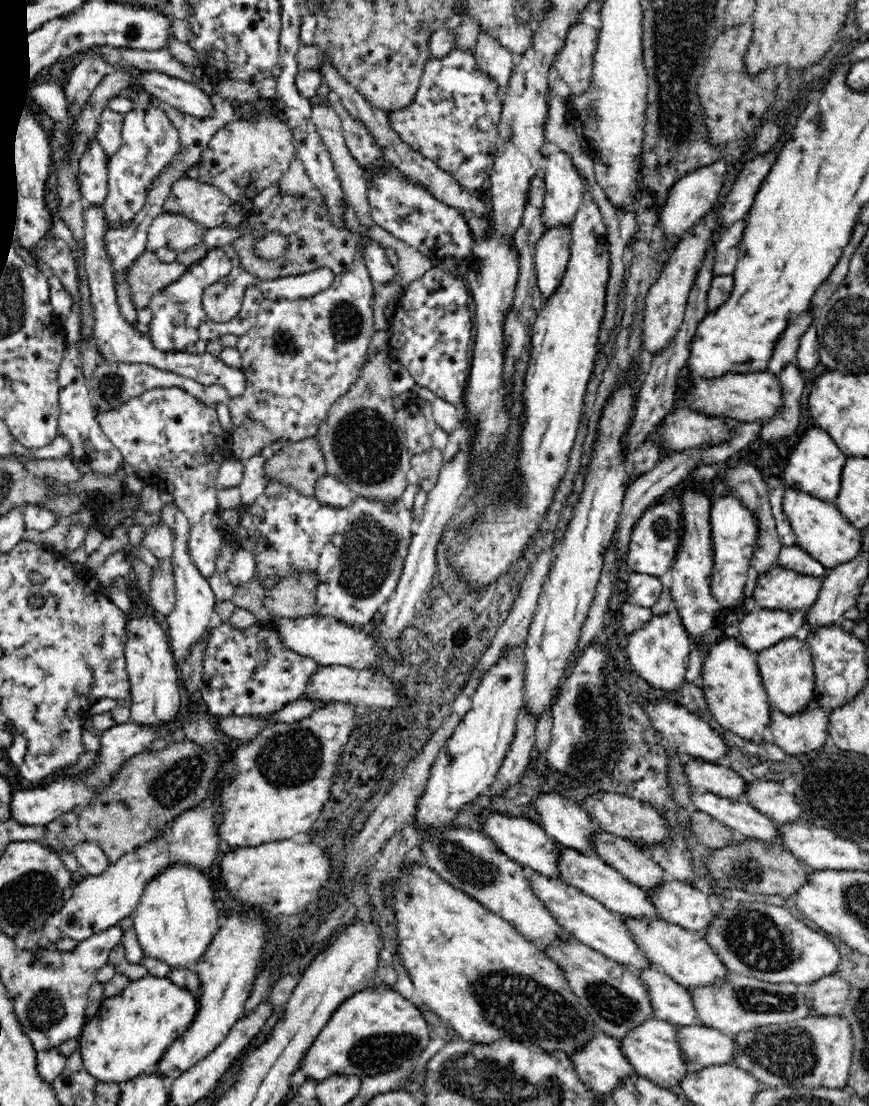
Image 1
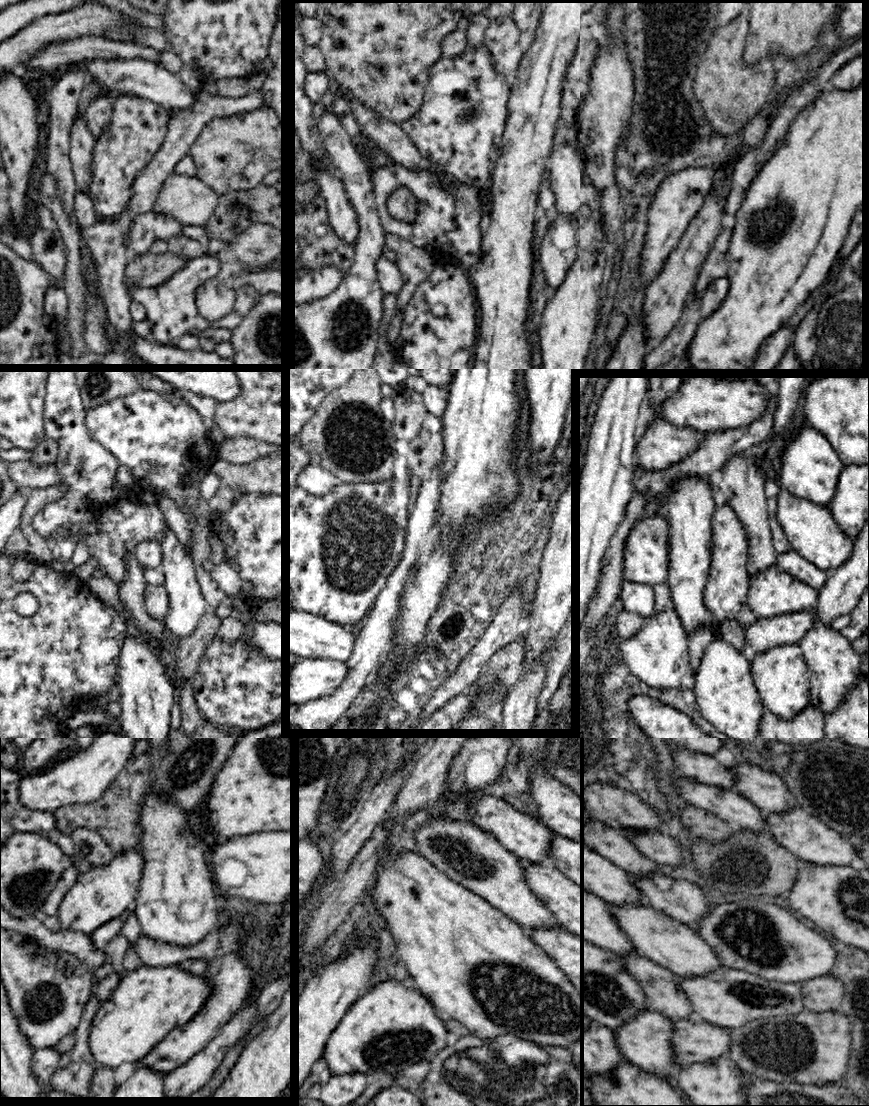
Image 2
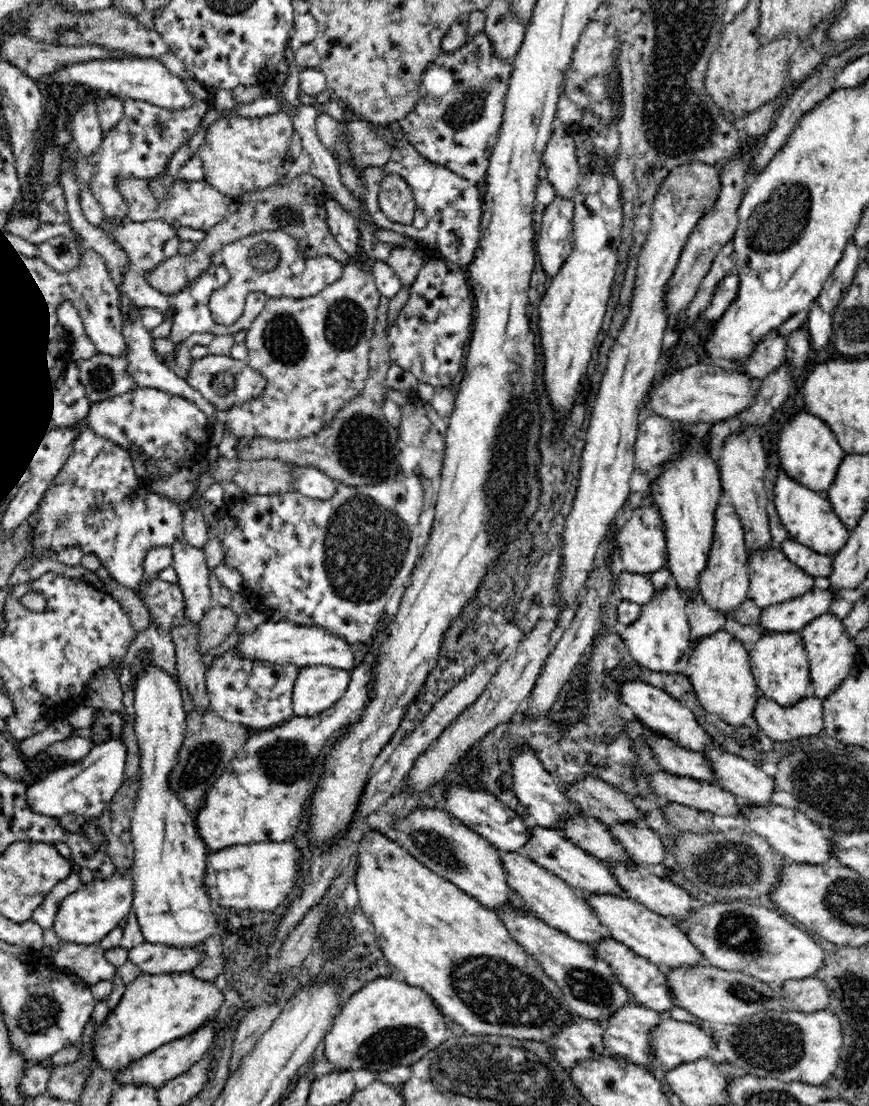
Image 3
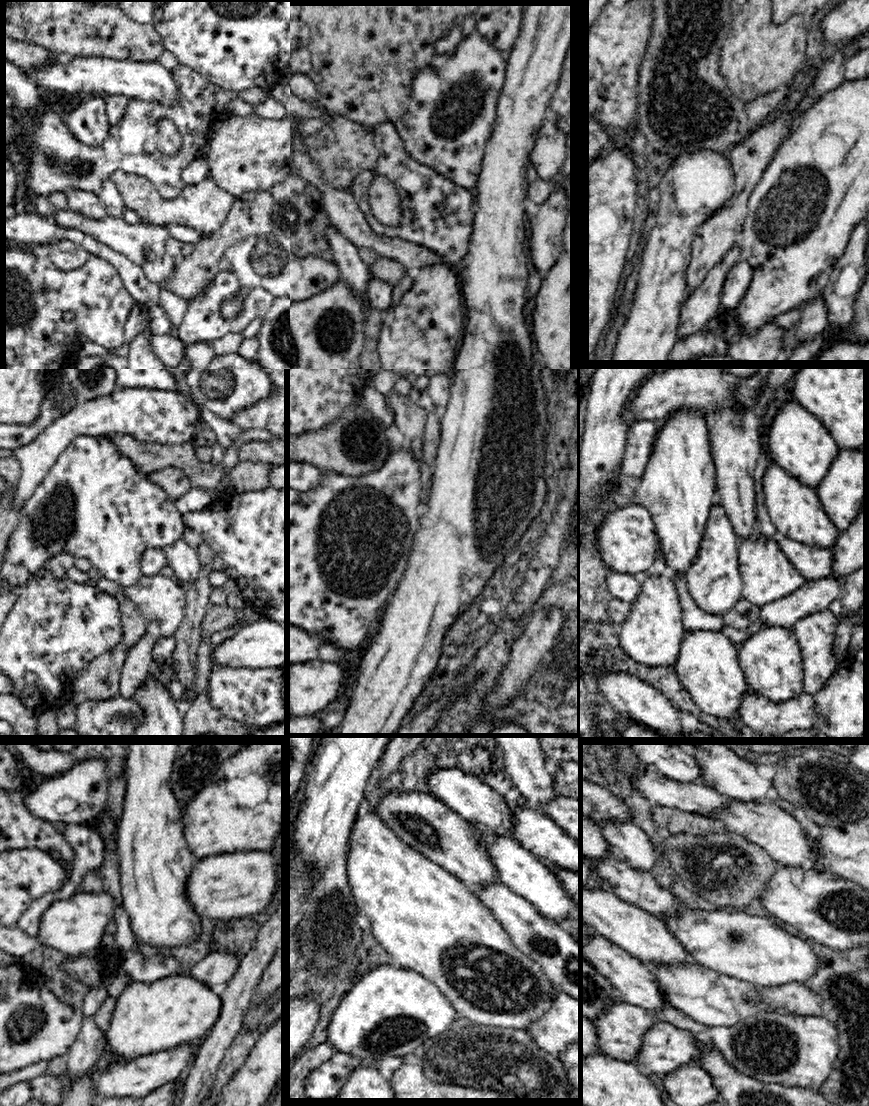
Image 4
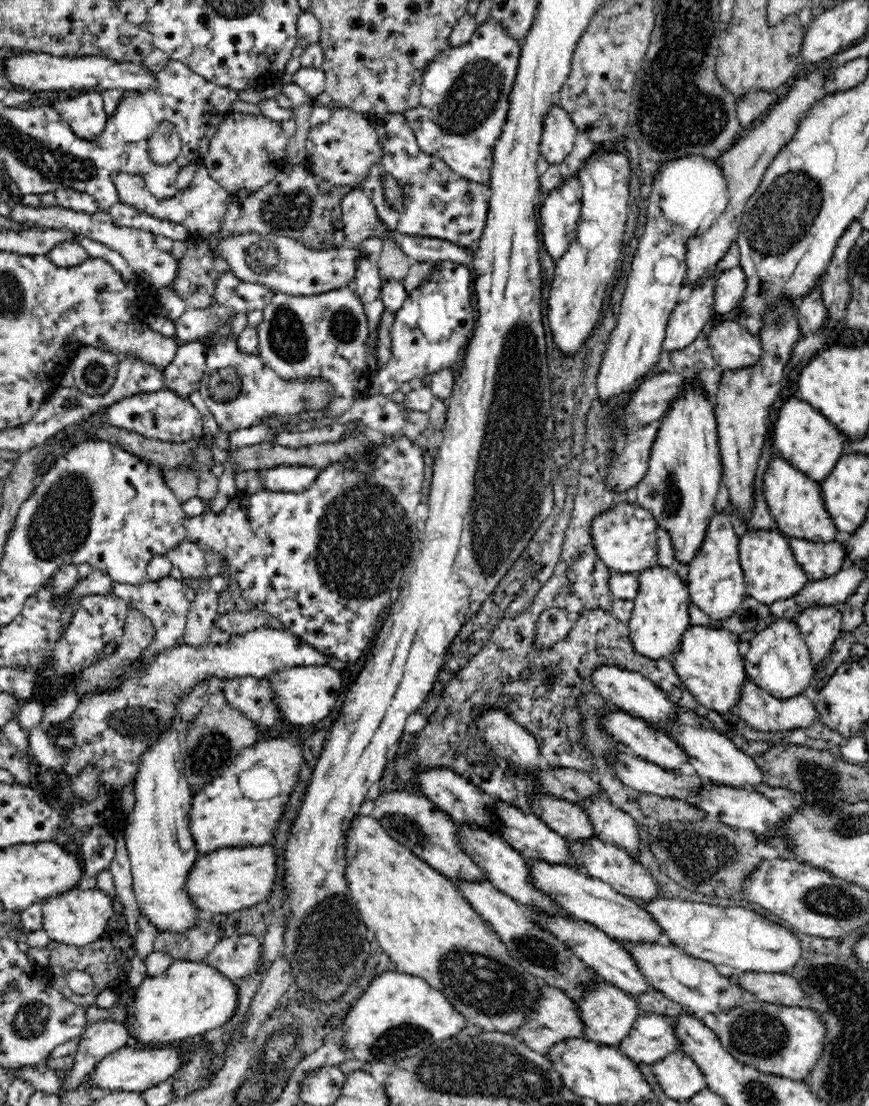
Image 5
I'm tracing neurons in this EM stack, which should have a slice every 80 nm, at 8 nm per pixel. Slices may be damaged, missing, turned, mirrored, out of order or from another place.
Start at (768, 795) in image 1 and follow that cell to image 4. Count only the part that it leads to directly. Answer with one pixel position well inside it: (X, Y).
(720, 768)

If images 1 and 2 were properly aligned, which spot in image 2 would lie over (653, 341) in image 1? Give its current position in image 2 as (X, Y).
(645, 343)

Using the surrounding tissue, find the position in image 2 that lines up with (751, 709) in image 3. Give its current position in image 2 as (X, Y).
(749, 718)

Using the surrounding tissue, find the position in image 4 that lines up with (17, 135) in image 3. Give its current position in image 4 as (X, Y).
(22, 137)

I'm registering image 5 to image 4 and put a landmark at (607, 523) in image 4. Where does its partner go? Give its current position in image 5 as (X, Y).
(613, 523)

